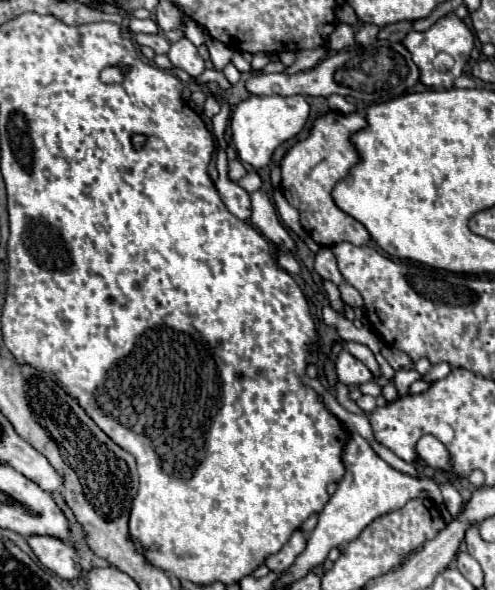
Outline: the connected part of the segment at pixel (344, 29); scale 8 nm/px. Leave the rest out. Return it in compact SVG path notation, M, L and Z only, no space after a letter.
M338 24L335 31L329 37L329 48L334 51L340 51L345 48L355 47L357 45L354 34L356 29L348 24Z

